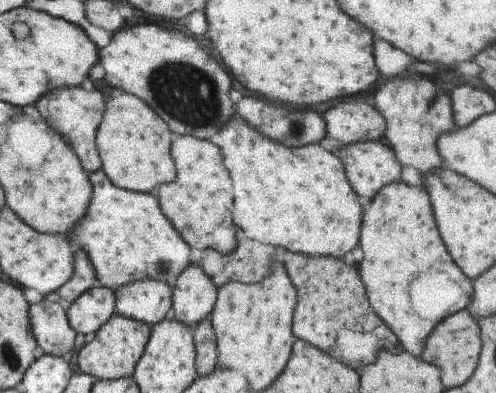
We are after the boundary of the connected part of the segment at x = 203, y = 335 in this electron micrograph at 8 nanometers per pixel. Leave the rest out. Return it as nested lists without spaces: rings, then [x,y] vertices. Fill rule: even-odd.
[[[205,316],[192,329],[196,350],[196,370],[198,376],[207,376],[219,367],[217,360],[216,334],[212,328],[210,316]]]

